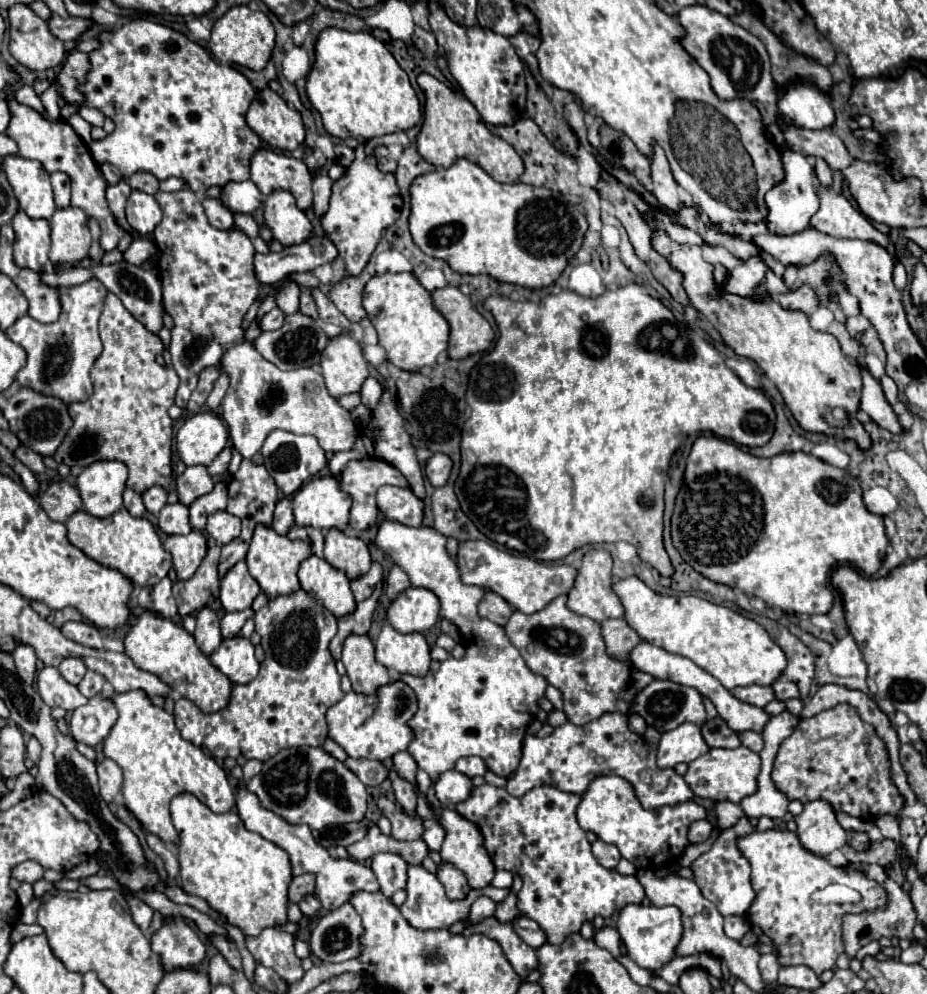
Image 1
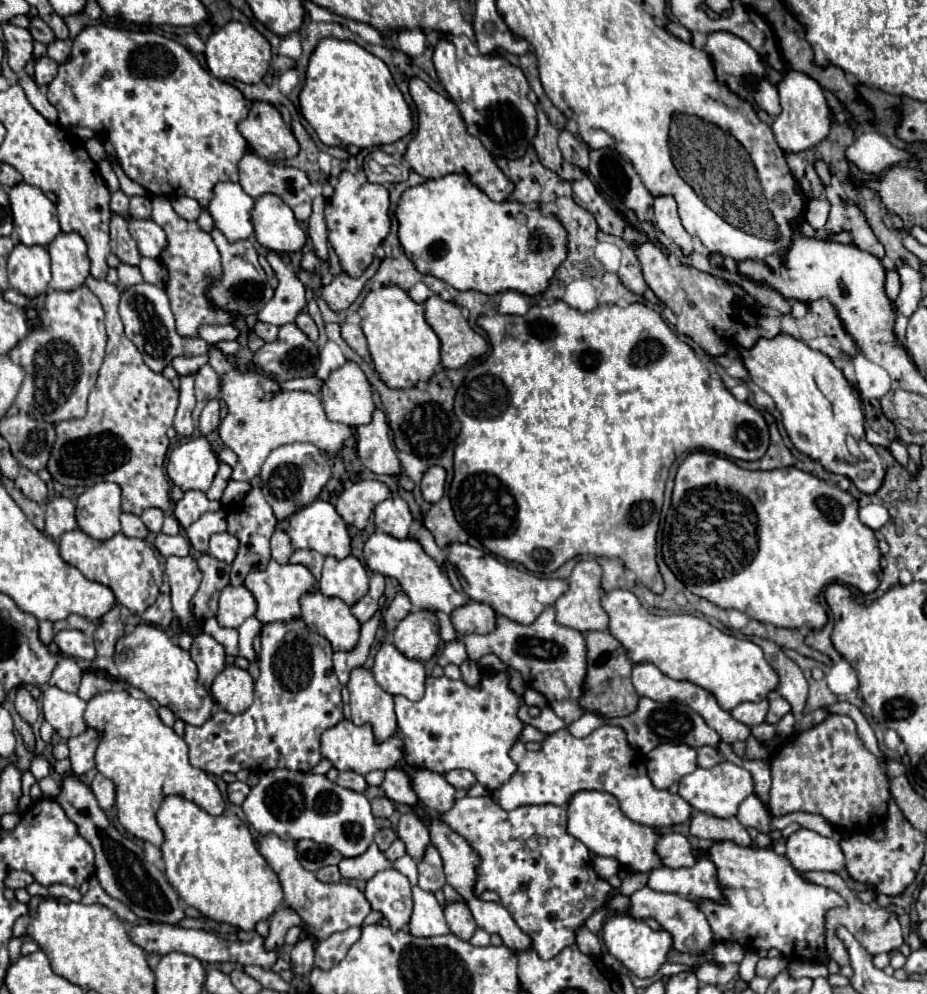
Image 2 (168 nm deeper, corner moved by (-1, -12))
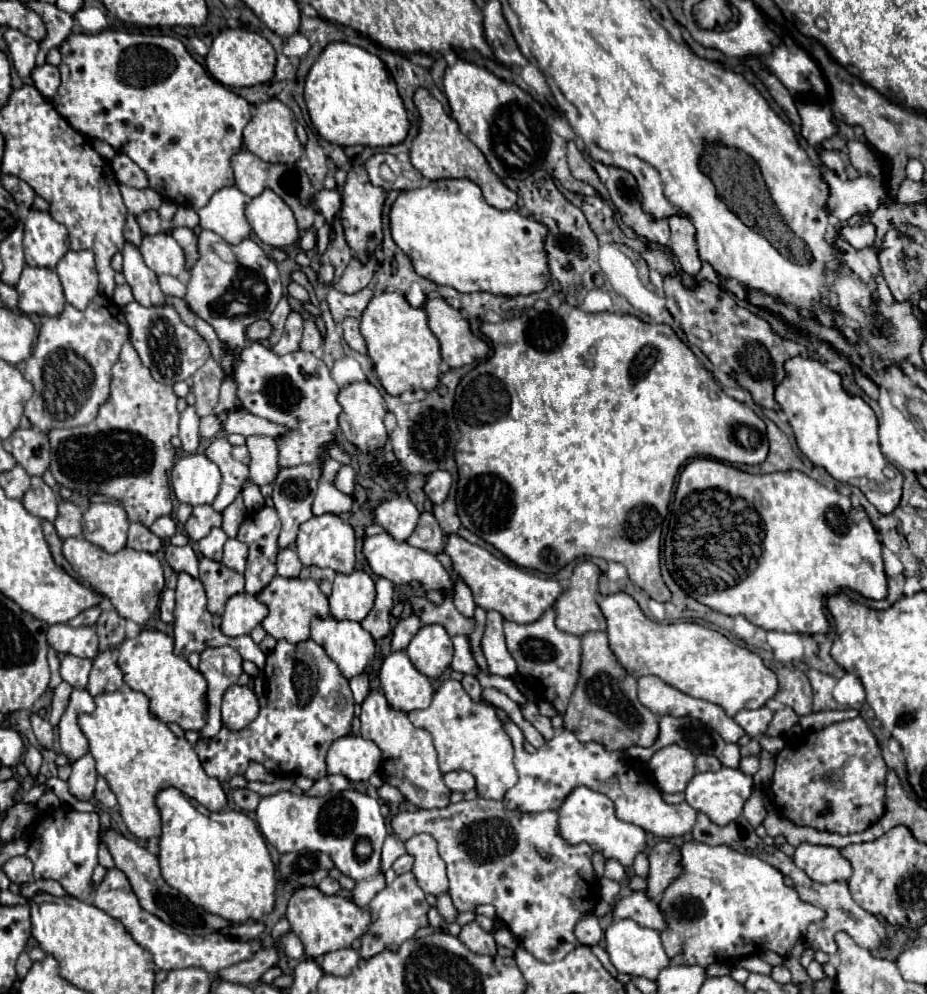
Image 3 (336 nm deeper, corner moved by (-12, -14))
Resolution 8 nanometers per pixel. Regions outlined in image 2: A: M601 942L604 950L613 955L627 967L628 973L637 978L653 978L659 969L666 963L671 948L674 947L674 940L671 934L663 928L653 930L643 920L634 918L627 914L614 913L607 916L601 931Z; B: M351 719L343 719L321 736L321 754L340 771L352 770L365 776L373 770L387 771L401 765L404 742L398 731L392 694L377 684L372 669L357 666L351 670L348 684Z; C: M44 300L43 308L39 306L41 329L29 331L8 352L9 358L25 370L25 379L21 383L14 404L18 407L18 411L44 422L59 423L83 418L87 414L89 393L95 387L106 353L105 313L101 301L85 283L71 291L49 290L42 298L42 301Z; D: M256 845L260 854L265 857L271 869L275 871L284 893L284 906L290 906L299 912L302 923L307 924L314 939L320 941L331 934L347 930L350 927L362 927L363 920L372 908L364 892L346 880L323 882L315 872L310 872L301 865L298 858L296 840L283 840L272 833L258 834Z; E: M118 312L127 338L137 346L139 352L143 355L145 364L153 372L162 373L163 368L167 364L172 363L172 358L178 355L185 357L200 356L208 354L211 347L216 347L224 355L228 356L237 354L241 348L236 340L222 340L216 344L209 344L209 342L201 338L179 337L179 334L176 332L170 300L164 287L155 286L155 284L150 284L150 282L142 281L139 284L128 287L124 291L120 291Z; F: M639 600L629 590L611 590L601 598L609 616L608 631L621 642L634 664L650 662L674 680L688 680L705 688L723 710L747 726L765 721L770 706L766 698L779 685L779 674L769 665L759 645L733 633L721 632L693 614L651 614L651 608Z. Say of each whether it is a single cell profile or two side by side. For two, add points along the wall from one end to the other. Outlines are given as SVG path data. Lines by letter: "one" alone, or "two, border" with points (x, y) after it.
A: one
B: two, border (351, 719), (357, 725), (367, 722), (377, 741), (398, 732)
C: one
D: one
E: one
F: two, border (765, 699), (742, 701), (730, 713)

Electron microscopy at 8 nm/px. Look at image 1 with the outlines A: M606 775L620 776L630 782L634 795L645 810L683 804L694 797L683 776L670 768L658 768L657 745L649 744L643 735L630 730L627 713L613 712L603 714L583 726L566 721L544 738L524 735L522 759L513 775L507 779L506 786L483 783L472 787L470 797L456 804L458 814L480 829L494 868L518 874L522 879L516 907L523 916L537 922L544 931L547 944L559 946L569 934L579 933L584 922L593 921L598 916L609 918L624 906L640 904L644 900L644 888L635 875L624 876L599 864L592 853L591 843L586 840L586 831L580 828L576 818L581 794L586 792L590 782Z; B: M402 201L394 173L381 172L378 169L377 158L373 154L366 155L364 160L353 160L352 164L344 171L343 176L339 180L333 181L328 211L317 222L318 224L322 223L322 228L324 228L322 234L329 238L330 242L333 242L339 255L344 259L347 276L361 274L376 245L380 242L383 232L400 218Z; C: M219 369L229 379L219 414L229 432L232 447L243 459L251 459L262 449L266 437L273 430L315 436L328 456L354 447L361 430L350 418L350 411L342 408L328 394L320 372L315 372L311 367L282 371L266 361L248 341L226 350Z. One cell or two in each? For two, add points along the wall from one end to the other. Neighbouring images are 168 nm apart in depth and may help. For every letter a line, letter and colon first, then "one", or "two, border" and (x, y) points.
A: two, border (505, 787), (515, 796), (520, 796), (538, 785), (553, 785), (563, 791), (580, 795)
B: one
C: one

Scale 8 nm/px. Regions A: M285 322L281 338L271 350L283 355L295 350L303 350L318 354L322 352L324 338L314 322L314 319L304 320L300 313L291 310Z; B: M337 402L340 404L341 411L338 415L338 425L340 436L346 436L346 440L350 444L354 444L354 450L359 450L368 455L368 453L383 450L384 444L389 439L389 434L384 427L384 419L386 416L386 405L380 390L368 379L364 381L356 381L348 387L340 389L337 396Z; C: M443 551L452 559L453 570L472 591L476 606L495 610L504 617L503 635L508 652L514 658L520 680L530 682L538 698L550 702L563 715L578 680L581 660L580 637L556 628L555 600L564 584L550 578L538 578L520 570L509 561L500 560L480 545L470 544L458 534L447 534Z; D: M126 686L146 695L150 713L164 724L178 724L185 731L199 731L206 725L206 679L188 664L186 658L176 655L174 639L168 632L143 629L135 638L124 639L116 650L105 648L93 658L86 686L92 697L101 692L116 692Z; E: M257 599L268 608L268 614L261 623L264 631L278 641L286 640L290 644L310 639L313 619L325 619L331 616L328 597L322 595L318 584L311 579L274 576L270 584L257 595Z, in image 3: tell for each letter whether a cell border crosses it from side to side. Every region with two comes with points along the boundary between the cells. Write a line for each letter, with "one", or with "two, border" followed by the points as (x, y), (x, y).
A: two, border (305, 320), (302, 323), (302, 332), (299, 339), (300, 348)
B: one
C: two, border (552, 608), (548, 607), (529, 623), (504, 621)
D: two, border (116, 650), (116, 664), (123, 675), (123, 682), (126, 685)
E: one

